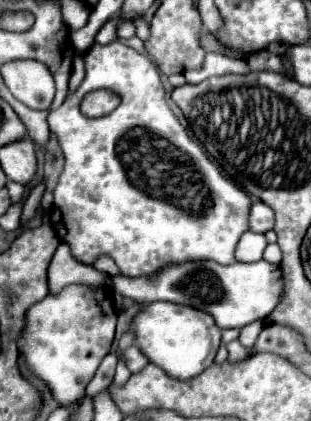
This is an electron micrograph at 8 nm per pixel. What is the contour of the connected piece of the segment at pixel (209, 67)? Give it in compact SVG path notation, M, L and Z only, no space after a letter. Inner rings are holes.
M206 54L206 60L200 68L184 72L188 84L200 84L210 76L226 76L226 74L250 74L250 66L244 58L228 58L220 54Z

